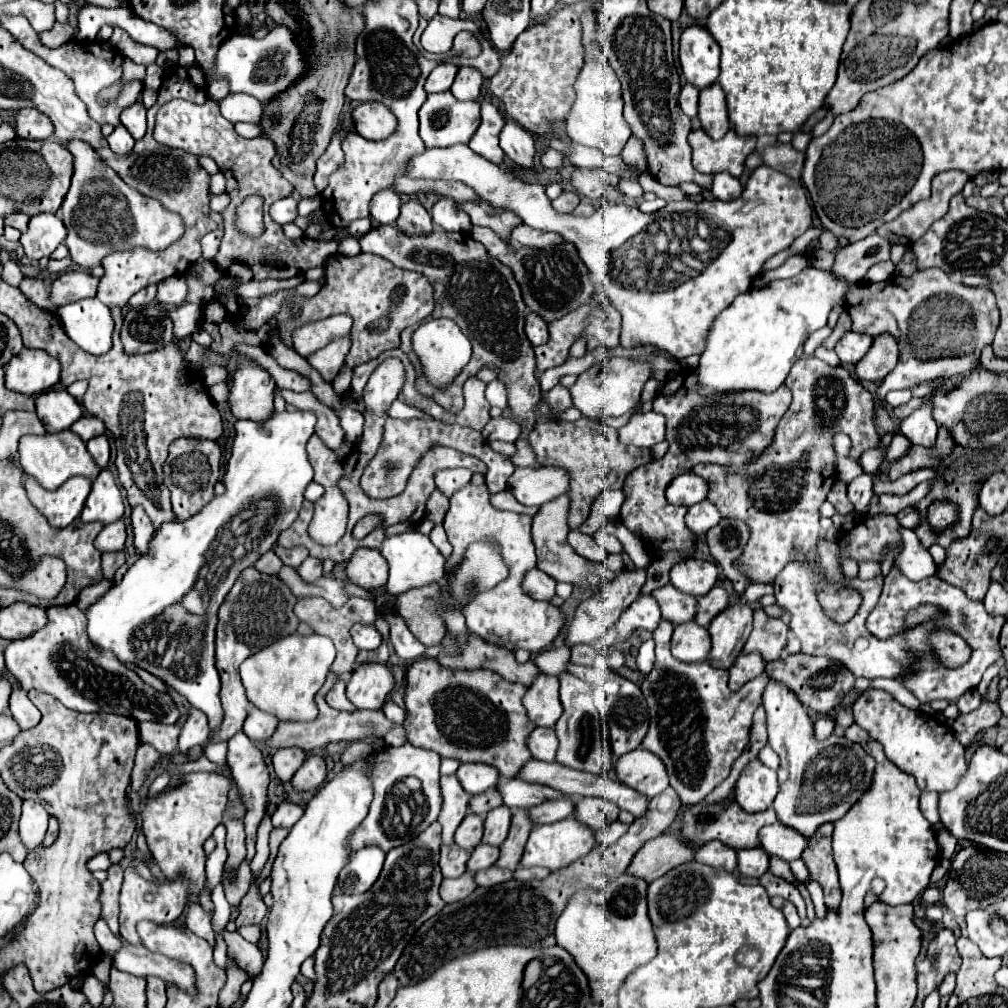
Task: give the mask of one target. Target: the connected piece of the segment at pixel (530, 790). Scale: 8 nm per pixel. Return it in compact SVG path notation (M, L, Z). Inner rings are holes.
M512 778L506 784L500 784L498 792L508 808L532 808L544 800L562 796L562 792L558 792L550 786L524 782L520 778Z

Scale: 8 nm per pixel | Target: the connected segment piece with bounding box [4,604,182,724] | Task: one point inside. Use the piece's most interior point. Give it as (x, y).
(59, 660)

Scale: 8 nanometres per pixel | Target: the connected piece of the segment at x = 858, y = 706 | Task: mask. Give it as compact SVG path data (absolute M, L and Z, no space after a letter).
M868 688L852 704L854 722L864 728L872 740L880 742L884 754L904 772L912 774L922 790L952 790L958 778L966 772L964 746L956 740L954 732L936 720L932 714L910 710L902 706L890 692Z

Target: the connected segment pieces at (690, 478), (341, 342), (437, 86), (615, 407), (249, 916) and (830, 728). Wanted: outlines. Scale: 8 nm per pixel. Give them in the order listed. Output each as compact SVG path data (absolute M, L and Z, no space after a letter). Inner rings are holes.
M686 472L682 476L676 476L666 490L666 498L670 504L676 506L694 506L698 502L704 502L710 492L710 486L704 478L698 478L694 472Z
M350 336L334 338L328 346L320 348L318 352L308 356L308 362L320 372L324 382L332 382L334 376L340 372L340 368L344 366L346 354L350 350L350 344L352 344Z
M450 62L438 64L426 80L426 92L446 92L446 90L450 90L456 74L458 74L458 68L454 64L450 64Z
M610 358L606 362L594 364L586 372L582 372L576 384L570 388L574 406L586 418L602 418L602 416L622 416L634 408L640 400L642 386L650 378L650 366L642 362L630 362L626 358Z
M250 886L248 894L244 896L244 900L240 902L240 916L236 920L236 926L242 926L242 924L261 923L264 920L264 916L268 914L264 902L260 900L258 896L258 886Z
M820 718L814 722L814 734L818 740L828 738L834 732L834 720L832 718Z

